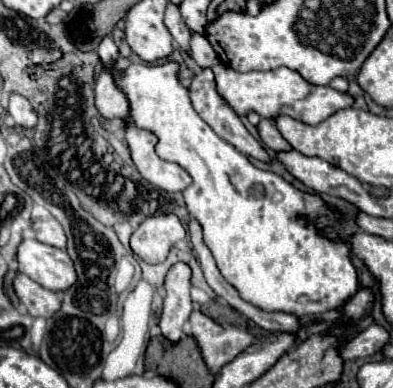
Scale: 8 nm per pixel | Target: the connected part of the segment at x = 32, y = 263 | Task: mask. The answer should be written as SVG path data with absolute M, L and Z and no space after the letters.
M24 240L18 246L16 260L22 274L48 290L64 292L76 284L76 268L66 250L46 246L38 240Z

